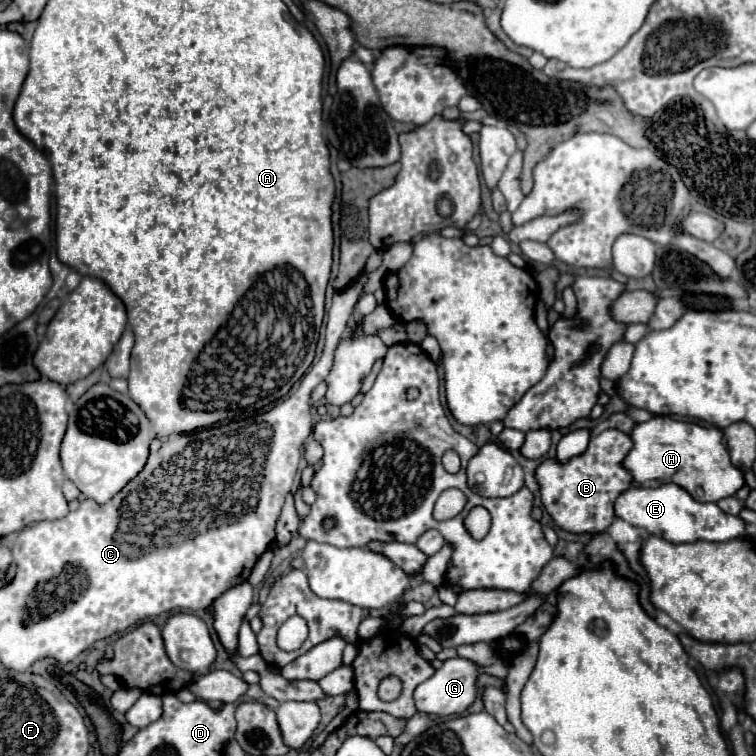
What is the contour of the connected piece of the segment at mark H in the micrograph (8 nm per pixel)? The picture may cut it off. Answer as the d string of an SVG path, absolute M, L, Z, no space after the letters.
M653 416L647 422L635 424L629 436L633 448L625 456L623 466L641 486L663 486L673 482L691 492L694 498L699 497L696 488L701 486L704 495L698 498L700 501L718 502L721 498L733 496L745 484L743 472L729 460L729 452L723 446L723 432L719 428L679 422L669 416Z

